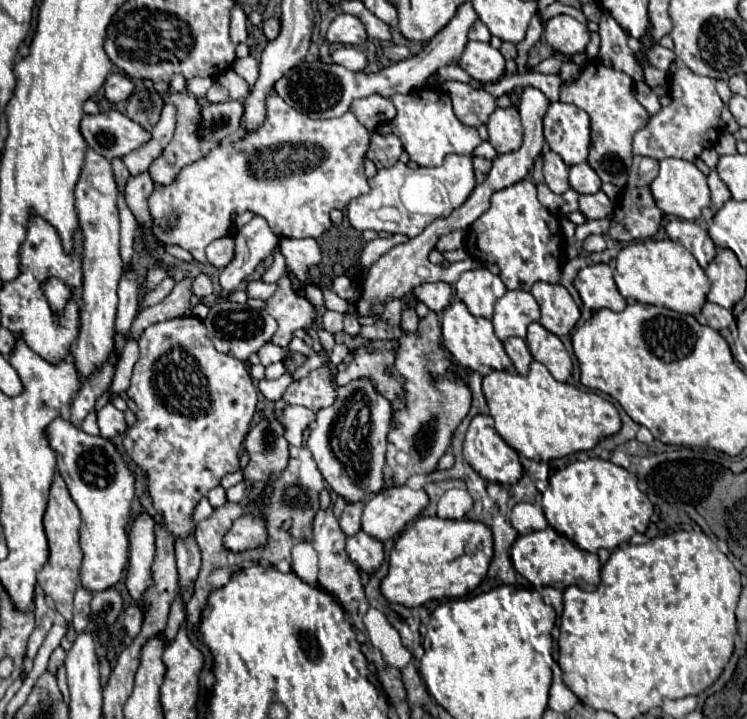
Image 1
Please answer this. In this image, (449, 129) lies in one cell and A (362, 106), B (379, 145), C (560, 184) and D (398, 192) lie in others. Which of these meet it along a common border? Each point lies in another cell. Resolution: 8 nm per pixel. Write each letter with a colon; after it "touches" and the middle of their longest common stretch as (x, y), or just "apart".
A: touches (394, 108)
B: touches (400, 140)
C: apart
D: touches (444, 159)

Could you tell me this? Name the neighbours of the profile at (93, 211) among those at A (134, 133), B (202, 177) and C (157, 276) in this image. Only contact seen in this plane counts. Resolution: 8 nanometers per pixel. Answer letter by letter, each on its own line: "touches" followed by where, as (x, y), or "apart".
A: touches (98, 153)
B: apart
C: apart

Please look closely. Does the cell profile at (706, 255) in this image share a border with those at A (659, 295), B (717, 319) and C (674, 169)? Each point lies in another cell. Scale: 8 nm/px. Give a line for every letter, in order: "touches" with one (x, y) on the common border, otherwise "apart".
A: touches (688, 251)
B: apart
C: touches (685, 219)

